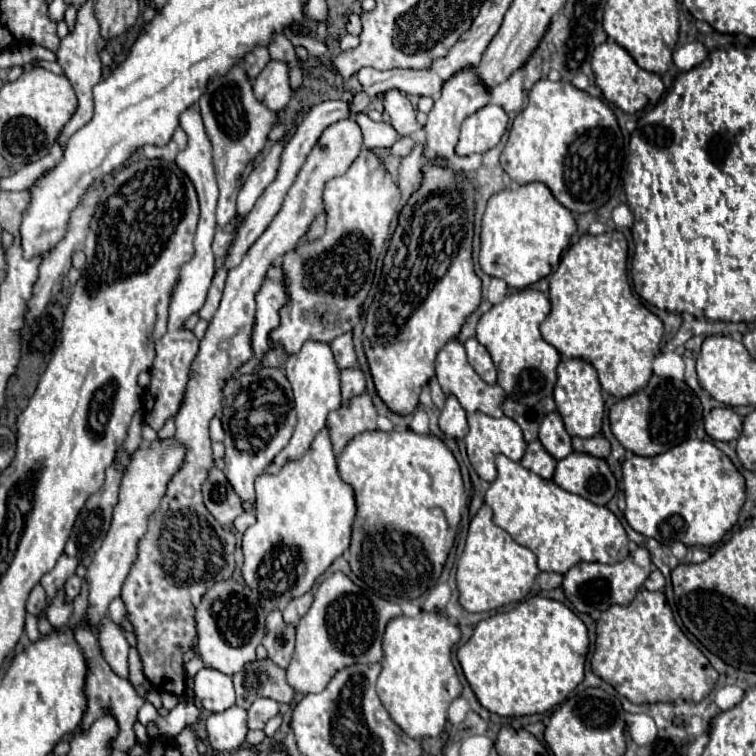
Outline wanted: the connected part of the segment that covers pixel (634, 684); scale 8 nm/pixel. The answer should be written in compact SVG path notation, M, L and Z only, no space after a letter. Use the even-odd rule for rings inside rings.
M639 590L629 606L611 606L597 620L597 640L591 658L591 670L605 682L609 682L621 696L633 704L657 704L673 702L677 698L701 702L717 682L717 670L709 664L703 652L681 632L673 620L673 612L663 592Z

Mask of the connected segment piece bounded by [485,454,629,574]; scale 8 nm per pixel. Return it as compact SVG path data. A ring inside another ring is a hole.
M499 454L495 458L497 478L491 482L485 504L493 510L495 526L529 548L537 556L539 570L565 574L577 562L615 564L627 558L627 534L607 506L597 506L577 494L561 490L553 480L545 480L519 462Z

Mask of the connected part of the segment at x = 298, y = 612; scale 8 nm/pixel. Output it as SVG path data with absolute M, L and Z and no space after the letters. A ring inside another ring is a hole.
M305 594L297 600L291 600L289 606L283 610L283 618L287 624L297 626L297 622L303 618L303 614L309 610L309 606L313 604L313 594Z

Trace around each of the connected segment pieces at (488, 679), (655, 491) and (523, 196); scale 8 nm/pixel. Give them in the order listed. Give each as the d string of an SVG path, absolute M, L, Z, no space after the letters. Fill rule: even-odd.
M535 596L509 612L501 612L481 620L475 626L473 636L457 650L457 660L479 704L493 714L513 718L541 714L561 704L567 694L583 680L587 648L589 636L585 624L565 604Z
M689 440L673 450L657 454L653 458L627 456L623 462L623 492L625 492L625 520L629 526L661 544L681 542L685 546L711 546L723 538L723 534L737 522L739 510L745 502L745 480L733 462L711 442Z
M541 182L497 192L489 198L481 222L479 266L487 276L505 280L509 288L529 288L551 274L551 264L559 262L575 230L577 226L571 212L561 206Z

